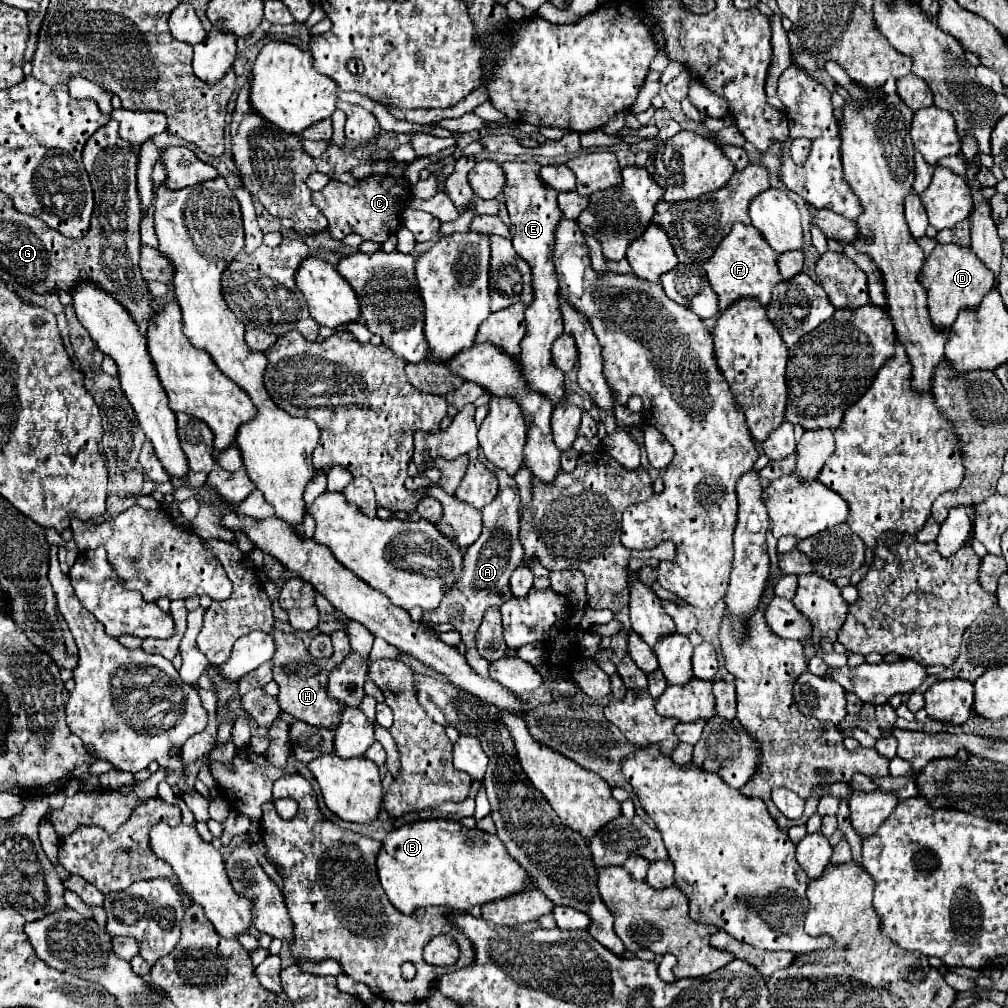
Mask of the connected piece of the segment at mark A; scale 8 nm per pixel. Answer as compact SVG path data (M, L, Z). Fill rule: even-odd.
M478 448L478 452L480 452L478 460L482 464L486 464L498 478L498 484L500 484L498 496L492 500L492 504L482 508L484 528L482 528L480 538L476 540L476 544L468 546L466 552L464 552L464 570L460 574L460 578L450 588L450 592L446 594L446 598L442 600L438 610L424 612L422 622L432 622L432 624L450 622L462 634L462 640L468 648L468 654L466 654L468 664L480 676L488 676L490 662L486 658L480 658L480 654L476 650L476 630L478 630L478 626L482 622L482 616L484 616L488 606L502 606L502 602L512 598L510 576L524 562L524 548L520 546L520 538L518 538L518 534L520 534L520 512L518 512L520 494L518 494L518 486L516 486L512 476L504 474L504 470L500 470L496 466L490 466L480 448Z

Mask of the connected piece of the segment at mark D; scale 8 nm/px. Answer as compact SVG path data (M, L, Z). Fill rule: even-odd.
M936 244L920 270L920 282L928 292L930 320L940 330L950 330L962 308L976 308L984 294L994 288L992 272L972 254L970 246L960 244Z

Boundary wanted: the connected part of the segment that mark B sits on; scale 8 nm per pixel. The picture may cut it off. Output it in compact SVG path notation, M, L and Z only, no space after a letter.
M418 820L414 824L400 826L392 830L384 842L378 864L378 878L388 896L388 900L404 914L410 914L422 906L446 906L452 910L466 912L472 906L484 906L488 902L496 902L500 898L508 898L510 894L518 894L534 888L532 878L526 870L508 854L506 846L496 838L496 834L484 830L468 830L460 822L452 820Z

